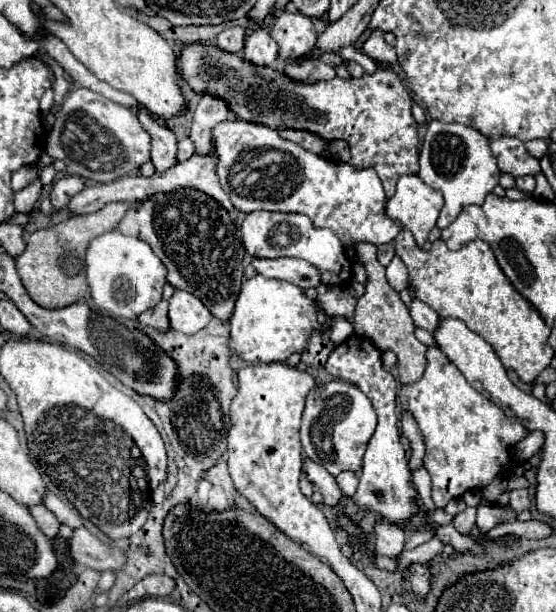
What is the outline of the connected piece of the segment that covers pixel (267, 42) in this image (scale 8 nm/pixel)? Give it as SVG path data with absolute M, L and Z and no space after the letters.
M259 27L255 29L247 39L245 39L245 49L243 57L255 65L271 65L277 59L277 49L279 45L275 39L269 35L267 29Z

